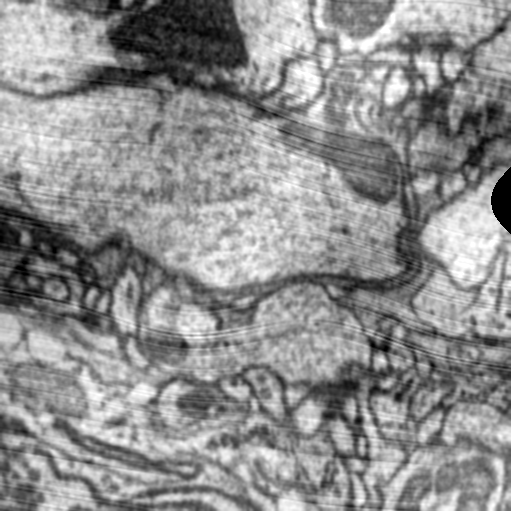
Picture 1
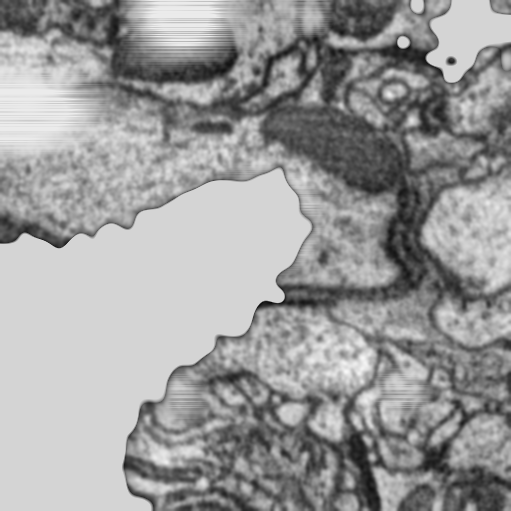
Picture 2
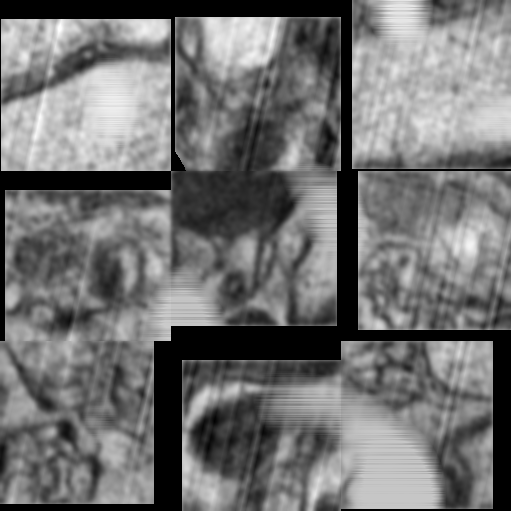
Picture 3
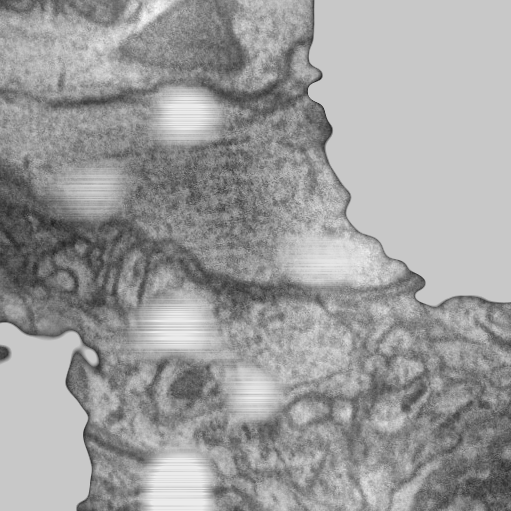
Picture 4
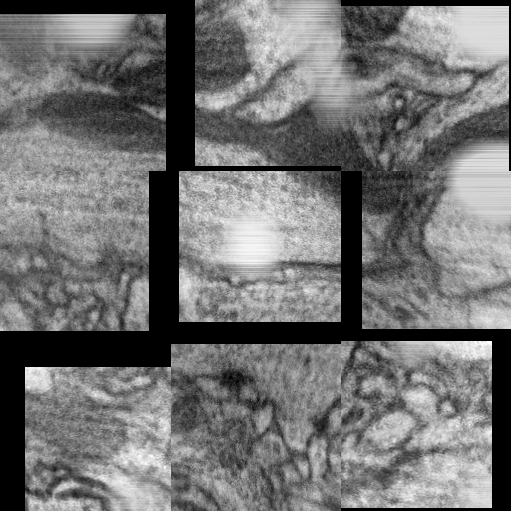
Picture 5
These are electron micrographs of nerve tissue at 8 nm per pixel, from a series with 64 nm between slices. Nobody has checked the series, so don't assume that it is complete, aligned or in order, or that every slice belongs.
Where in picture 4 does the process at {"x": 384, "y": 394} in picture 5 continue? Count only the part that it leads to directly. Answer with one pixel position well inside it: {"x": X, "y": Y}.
{"x": 375, "y": 365}

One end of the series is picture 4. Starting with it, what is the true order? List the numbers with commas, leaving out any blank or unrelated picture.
4, 1, 2, 3, 5

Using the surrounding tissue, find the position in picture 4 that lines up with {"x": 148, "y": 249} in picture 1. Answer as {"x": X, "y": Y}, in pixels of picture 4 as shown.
{"x": 154, "y": 243}

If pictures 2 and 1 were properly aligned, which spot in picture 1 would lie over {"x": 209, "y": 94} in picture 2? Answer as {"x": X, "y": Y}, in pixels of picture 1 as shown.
{"x": 211, "y": 85}

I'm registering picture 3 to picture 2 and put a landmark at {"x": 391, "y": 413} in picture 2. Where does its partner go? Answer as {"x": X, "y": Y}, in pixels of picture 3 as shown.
{"x": 54, "y": 486}

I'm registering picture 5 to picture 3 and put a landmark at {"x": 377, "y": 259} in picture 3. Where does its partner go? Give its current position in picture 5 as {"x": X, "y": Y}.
{"x": 132, "y": 384}

